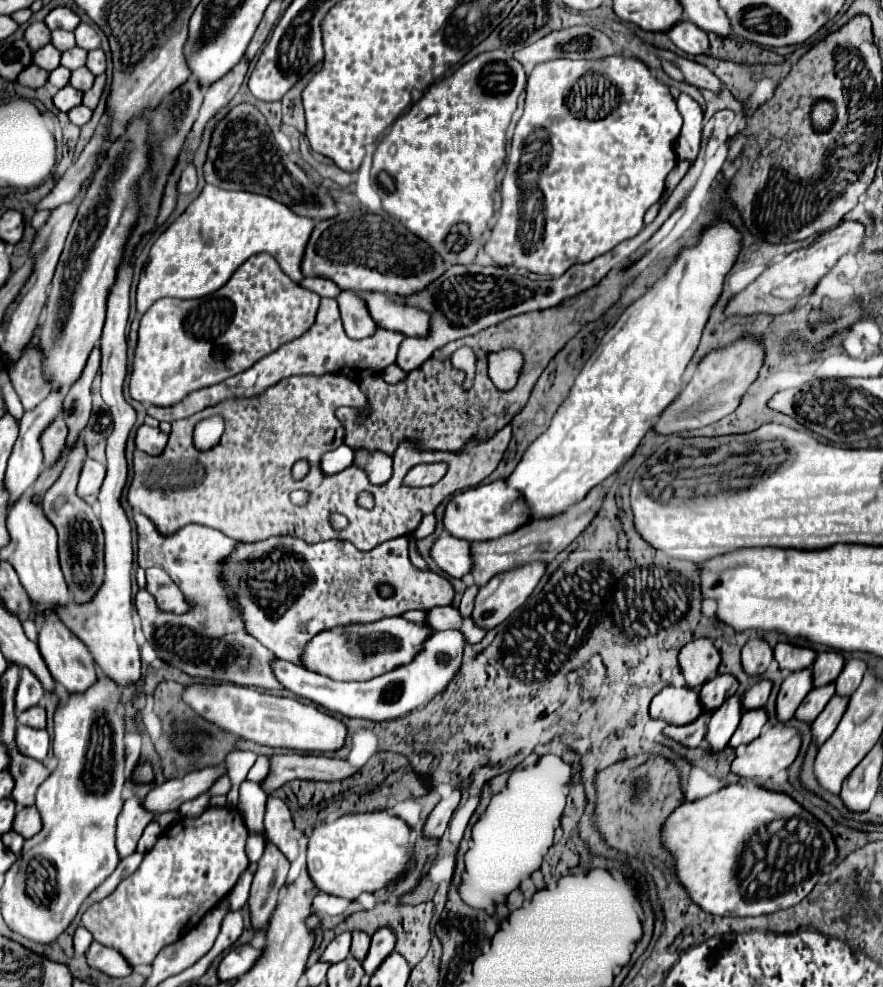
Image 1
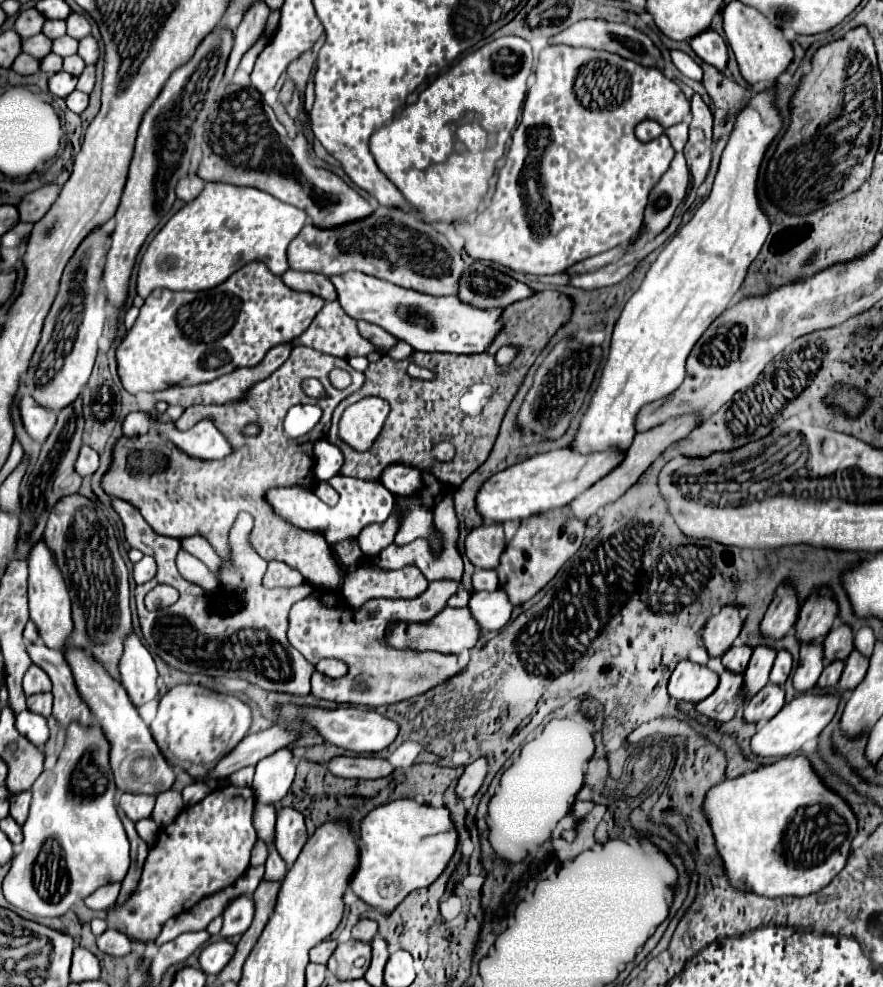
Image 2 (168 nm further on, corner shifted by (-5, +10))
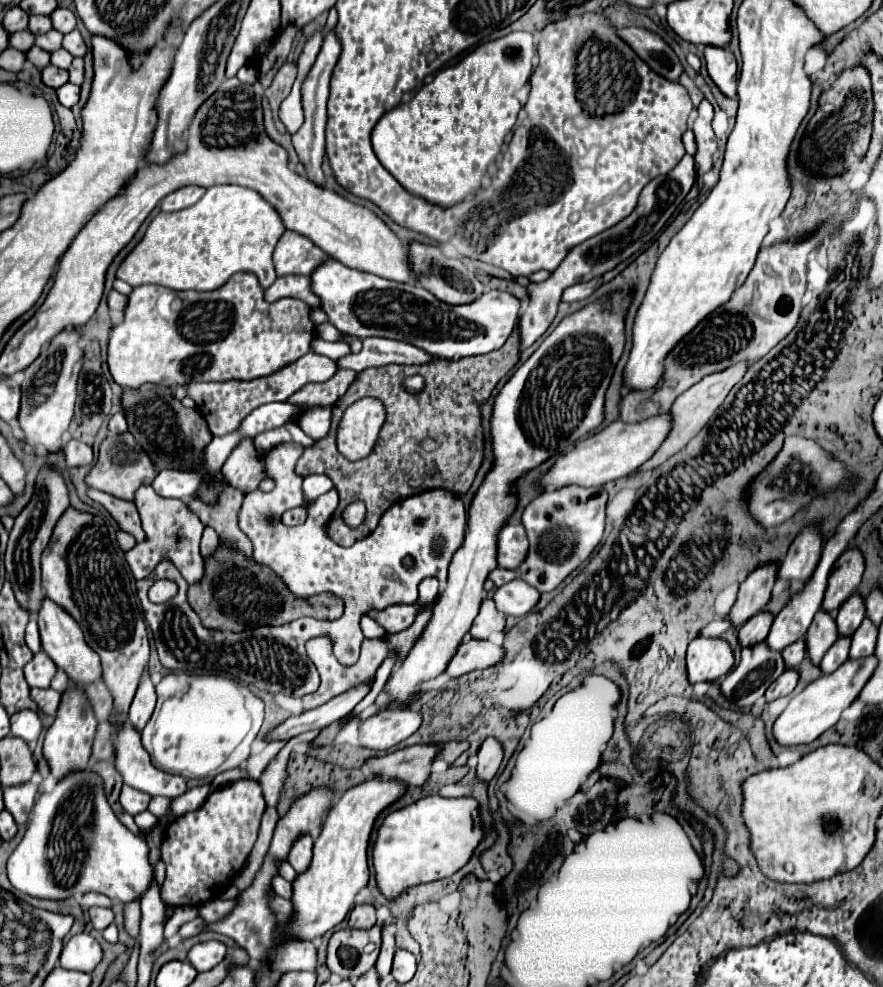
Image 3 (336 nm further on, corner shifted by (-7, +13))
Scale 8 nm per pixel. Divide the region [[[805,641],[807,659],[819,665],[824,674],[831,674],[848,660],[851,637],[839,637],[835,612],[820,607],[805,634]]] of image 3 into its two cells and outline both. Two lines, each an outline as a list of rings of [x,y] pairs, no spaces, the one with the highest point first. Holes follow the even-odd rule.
[[[820,607],[805,634],[807,659],[814,665],[820,665],[824,653],[837,642],[838,637],[835,612],[827,612]]]
[[[838,637],[837,642],[832,644],[831,648],[824,653],[820,661],[820,669],[822,673],[831,674],[849,657],[849,650],[851,648],[851,637]]]

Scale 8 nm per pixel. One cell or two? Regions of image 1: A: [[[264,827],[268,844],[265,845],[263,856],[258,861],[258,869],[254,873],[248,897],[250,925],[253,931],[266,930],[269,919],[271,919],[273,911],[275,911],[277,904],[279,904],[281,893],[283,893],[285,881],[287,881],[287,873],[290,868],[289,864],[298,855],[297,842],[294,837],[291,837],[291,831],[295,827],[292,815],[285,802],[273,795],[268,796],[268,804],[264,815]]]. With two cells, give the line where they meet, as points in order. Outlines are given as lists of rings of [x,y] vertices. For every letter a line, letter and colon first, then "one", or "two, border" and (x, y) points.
A: two, border (268, 843), (270, 842), (290, 861)

